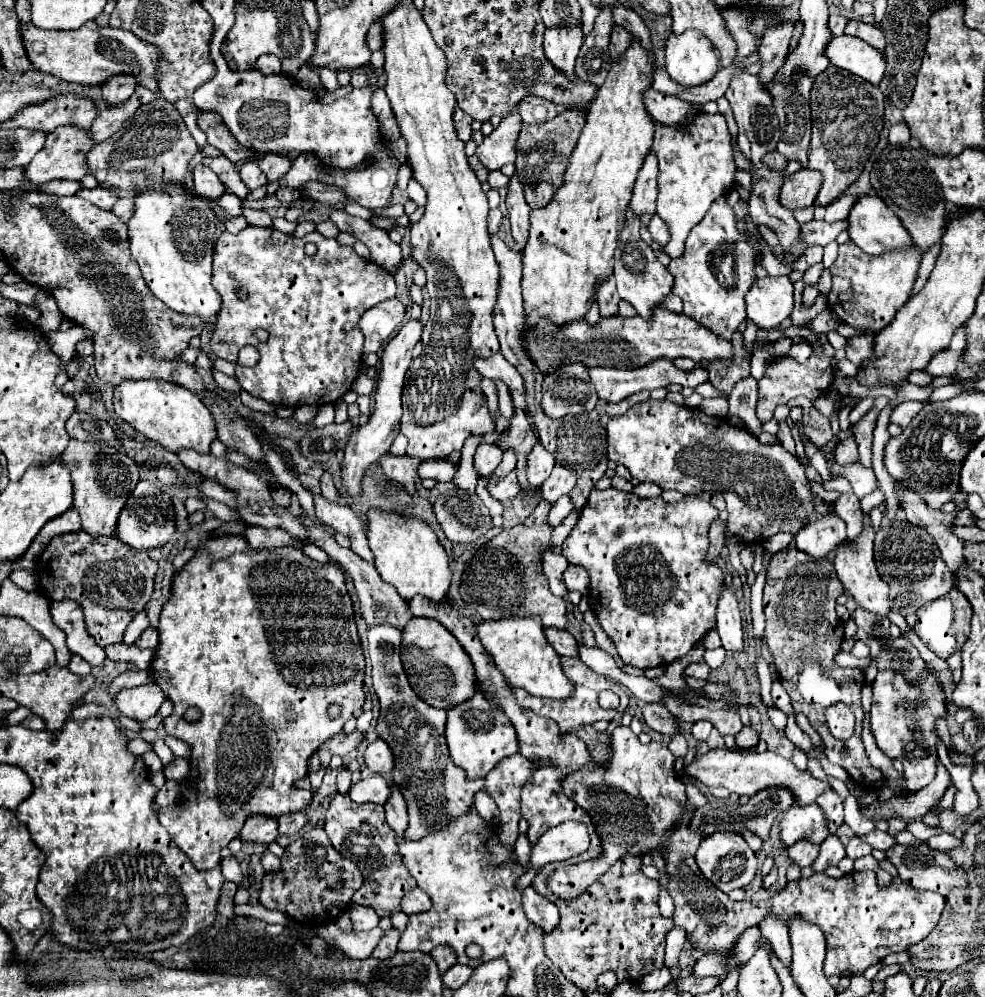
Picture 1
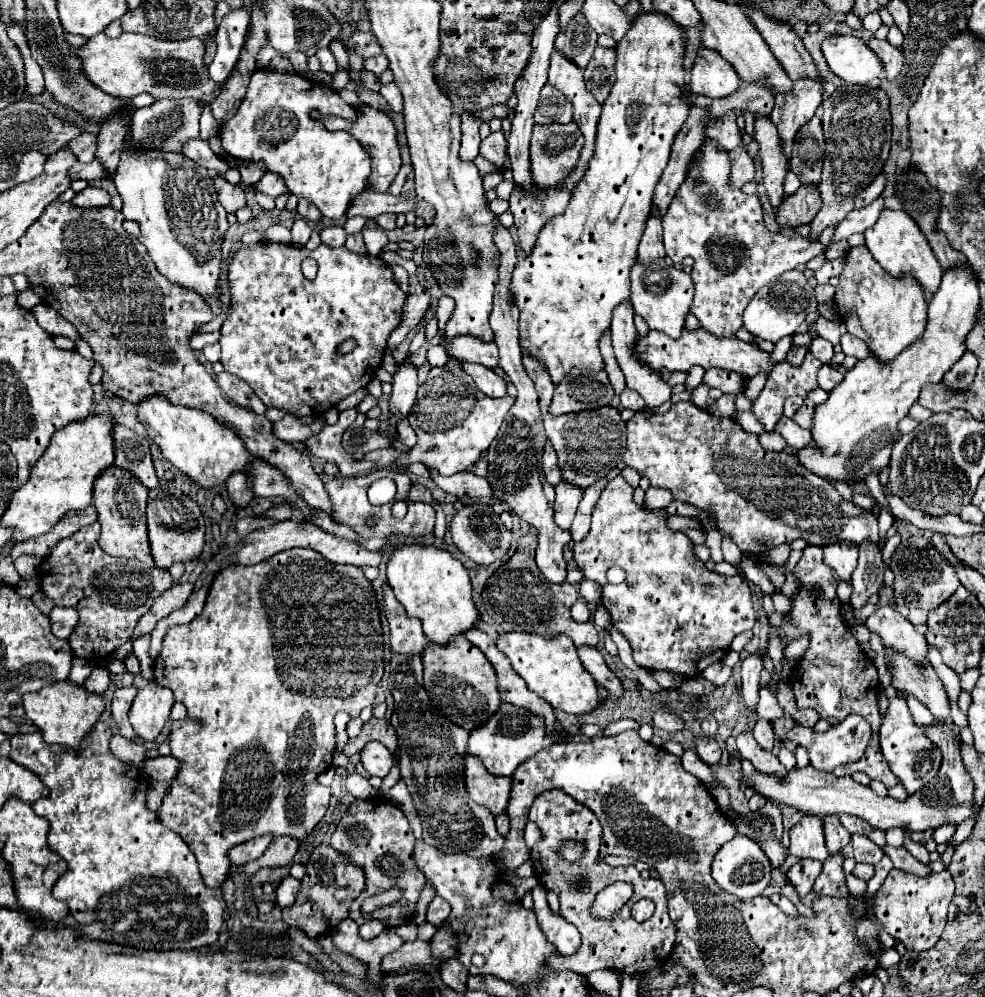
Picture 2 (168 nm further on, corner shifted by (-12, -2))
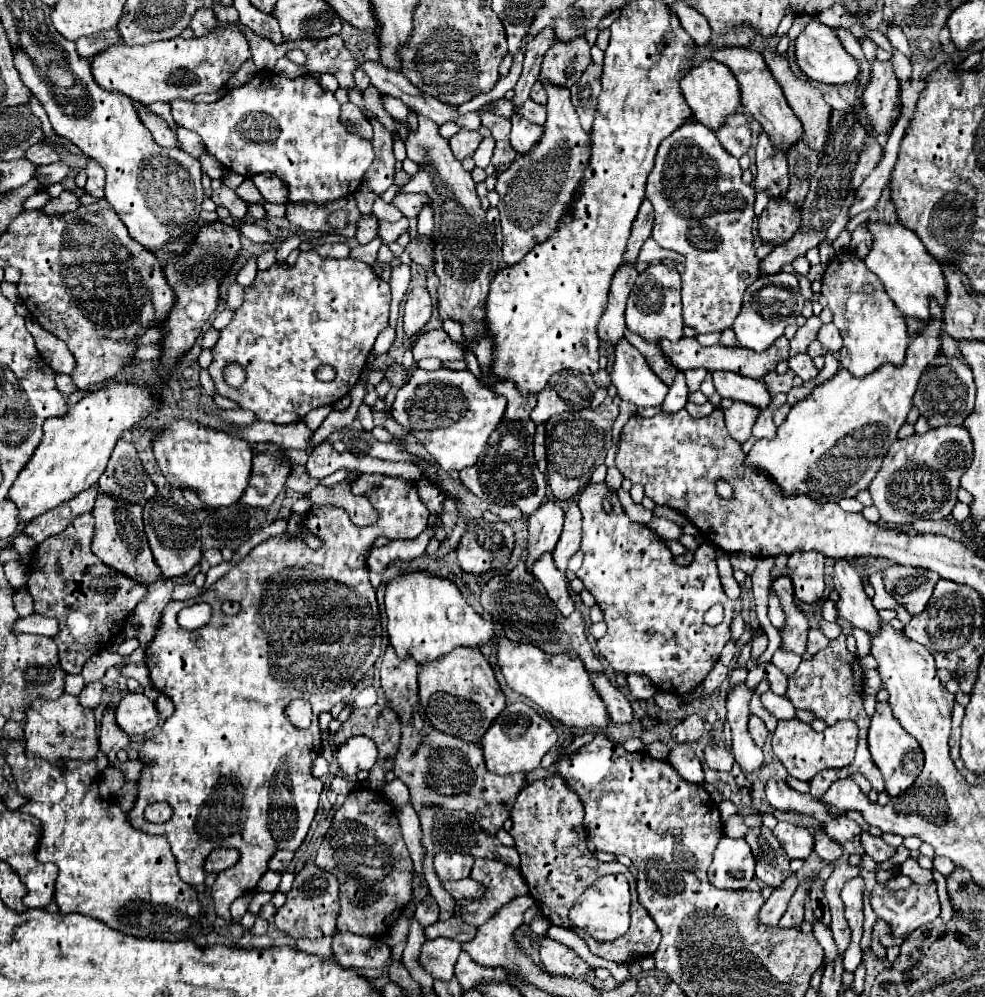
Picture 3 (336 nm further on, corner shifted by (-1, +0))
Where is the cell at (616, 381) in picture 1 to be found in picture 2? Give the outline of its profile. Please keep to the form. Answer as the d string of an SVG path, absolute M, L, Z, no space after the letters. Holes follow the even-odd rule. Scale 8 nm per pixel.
M708 369L704 375L704 383L708 387L716 387L722 393L736 393L742 391L742 375L734 371L712 371Z

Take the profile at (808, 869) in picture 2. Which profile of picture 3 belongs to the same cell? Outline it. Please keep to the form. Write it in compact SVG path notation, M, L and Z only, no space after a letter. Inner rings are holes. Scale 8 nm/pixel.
M791 873L791 875L783 881L781 887L773 889L771 897L769 897L769 899L765 901L765 905L761 907L761 923L765 923L765 925L777 925L777 923L779 923L779 919L781 919L781 915L785 913L787 903L789 903L789 899L793 897L797 885L799 885L799 881L797 881L795 873Z

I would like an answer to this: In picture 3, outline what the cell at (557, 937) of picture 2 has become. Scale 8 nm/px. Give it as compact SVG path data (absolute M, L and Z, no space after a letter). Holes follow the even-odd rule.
M549 935L541 939L541 963L551 975L565 975L565 977L581 977L589 969L595 969L593 965L583 961L573 949L551 939Z

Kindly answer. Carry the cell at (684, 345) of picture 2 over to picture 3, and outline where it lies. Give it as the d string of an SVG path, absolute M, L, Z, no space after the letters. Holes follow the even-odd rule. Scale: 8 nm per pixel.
M783 335L779 337L769 349L765 351L753 351L753 349L741 349L741 347L725 347L725 345L713 345L713 347L703 347L695 337L681 337L677 343L671 343L671 341L665 341L661 339L659 341L659 347L665 355L665 359L681 369L681 371L687 371L687 369L697 369L697 367L703 367L707 371L733 371L733 373L741 373L749 379L761 379L765 373L771 373L775 371L777 363L781 359L787 359L789 357L789 339Z

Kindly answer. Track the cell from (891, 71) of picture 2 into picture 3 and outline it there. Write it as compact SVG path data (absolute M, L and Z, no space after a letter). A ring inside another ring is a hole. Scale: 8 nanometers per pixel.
M871 61L871 79L865 85L863 101L877 133L885 135L891 129L899 101L899 81L893 73L891 61Z

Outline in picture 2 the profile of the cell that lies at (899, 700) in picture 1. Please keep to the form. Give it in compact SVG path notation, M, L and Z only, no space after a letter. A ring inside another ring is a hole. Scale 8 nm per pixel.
M900 697L890 699L888 713L886 713L886 717L882 721L882 727L880 727L880 745L884 749L884 759L888 761L892 773L898 777L898 781L904 785L904 789L908 793L916 793L932 777L936 777L940 761L942 761L940 749L934 743L930 743L930 739L926 739L922 735L920 725L914 723L906 701L900 699Z

